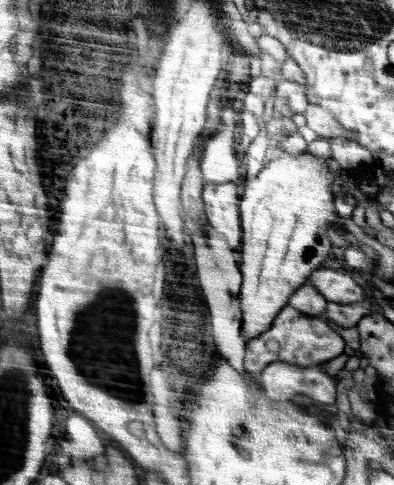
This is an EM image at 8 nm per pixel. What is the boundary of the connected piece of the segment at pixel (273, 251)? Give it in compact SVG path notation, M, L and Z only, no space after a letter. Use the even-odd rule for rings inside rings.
M308 150L296 156L285 152L271 160L256 177L242 179L239 209L246 234L237 258L242 264L239 297L246 343L260 332L270 330L282 307L287 306L290 295L327 258L331 242L324 232L336 220L330 182L332 174Z

